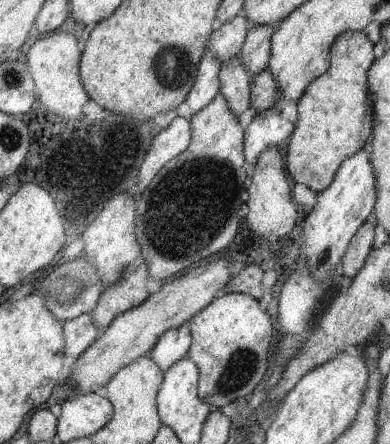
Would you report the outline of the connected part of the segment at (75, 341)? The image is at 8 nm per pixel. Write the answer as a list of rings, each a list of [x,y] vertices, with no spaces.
[[[89,313],[82,314],[74,319],[64,321],[64,334],[67,340],[66,356],[77,358],[92,342],[104,333],[104,329],[98,327]]]

